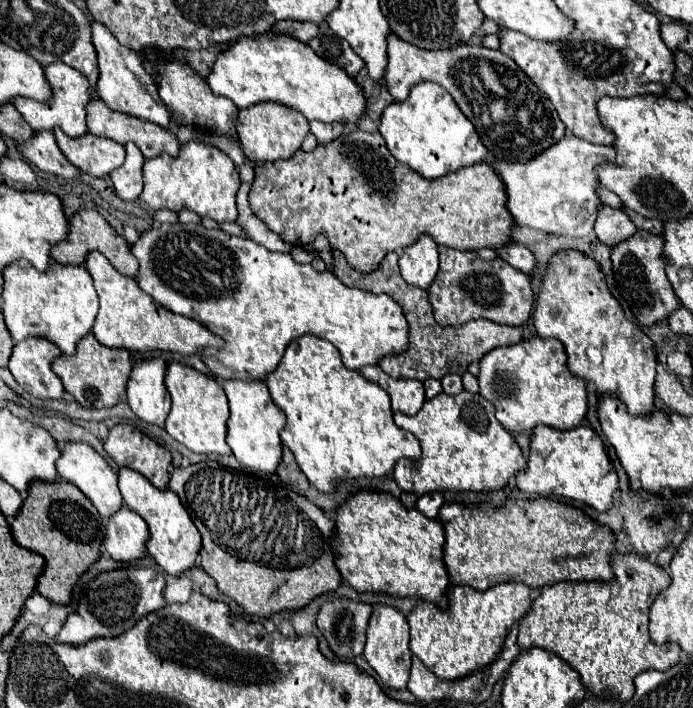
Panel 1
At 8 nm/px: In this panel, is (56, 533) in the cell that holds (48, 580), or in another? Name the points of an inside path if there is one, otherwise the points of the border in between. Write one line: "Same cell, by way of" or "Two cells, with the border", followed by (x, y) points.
Same cell, by way of (59, 558)

